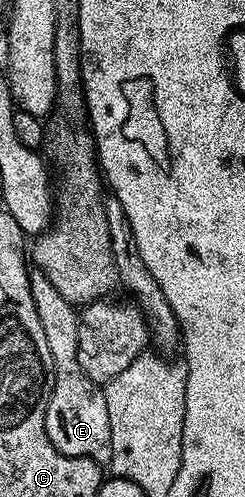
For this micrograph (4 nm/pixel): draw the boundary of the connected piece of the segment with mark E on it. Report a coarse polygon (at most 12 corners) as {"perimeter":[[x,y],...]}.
{"perimeter":[[42,316],[45,426],[60,453],[108,466],[104,388],[79,367],[77,317]]}

